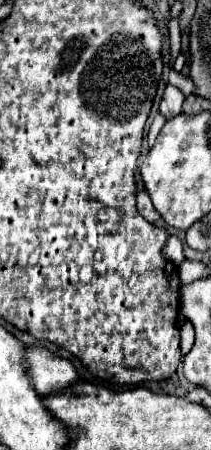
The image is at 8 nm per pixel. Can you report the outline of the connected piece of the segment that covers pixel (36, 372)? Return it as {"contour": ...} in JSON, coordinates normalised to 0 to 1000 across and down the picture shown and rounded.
{"contour":[[[118,771],[118,802],[137,838],[204,882],[327,864],[346,851],[384,847],[384,833],[336,802],[232,784],[213,771]]]}

